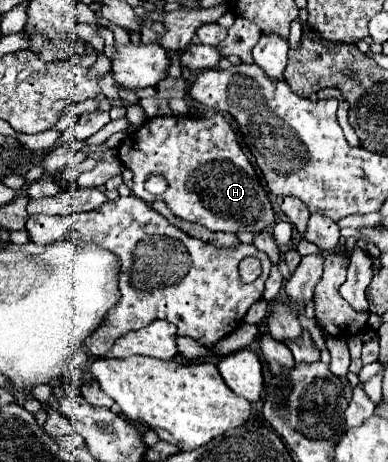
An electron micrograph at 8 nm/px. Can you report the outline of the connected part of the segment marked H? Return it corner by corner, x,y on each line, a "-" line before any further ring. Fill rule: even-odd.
214,114
210,118
150,118
142,128
124,138
118,158
134,174
134,196
148,204
162,200
182,220
202,224
212,232
232,234
242,230
258,234
274,224
268,194
262,188
248,156
242,152
236,132
224,114
-
152,174
162,174
168,182
168,190
160,196
154,196
144,188
144,182

